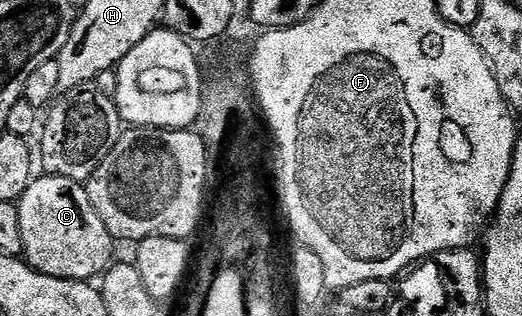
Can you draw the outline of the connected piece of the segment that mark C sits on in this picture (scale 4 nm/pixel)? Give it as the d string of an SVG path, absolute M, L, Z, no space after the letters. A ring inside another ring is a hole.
M40 174L19 198L23 259L36 272L63 280L92 282L113 263L112 235L98 218L87 187L79 180ZM97 275L97 276L96 276ZM96 276L96 277L95 277Z

